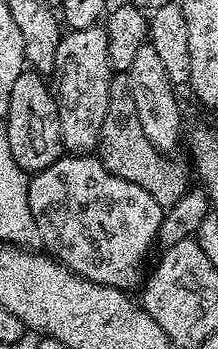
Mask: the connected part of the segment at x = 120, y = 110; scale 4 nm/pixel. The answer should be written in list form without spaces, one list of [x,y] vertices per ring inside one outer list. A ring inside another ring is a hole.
[[[119,73],[112,78],[109,89],[109,109],[105,109],[105,125],[101,125],[97,158],[117,177],[125,181],[133,181],[133,185],[141,185],[153,201],[166,209],[172,207],[181,197],[187,194],[187,171],[179,163],[171,160],[170,154],[158,151],[145,137],[145,129],[141,129],[141,121],[135,108],[135,89],[131,86],[131,77],[127,73]]]

